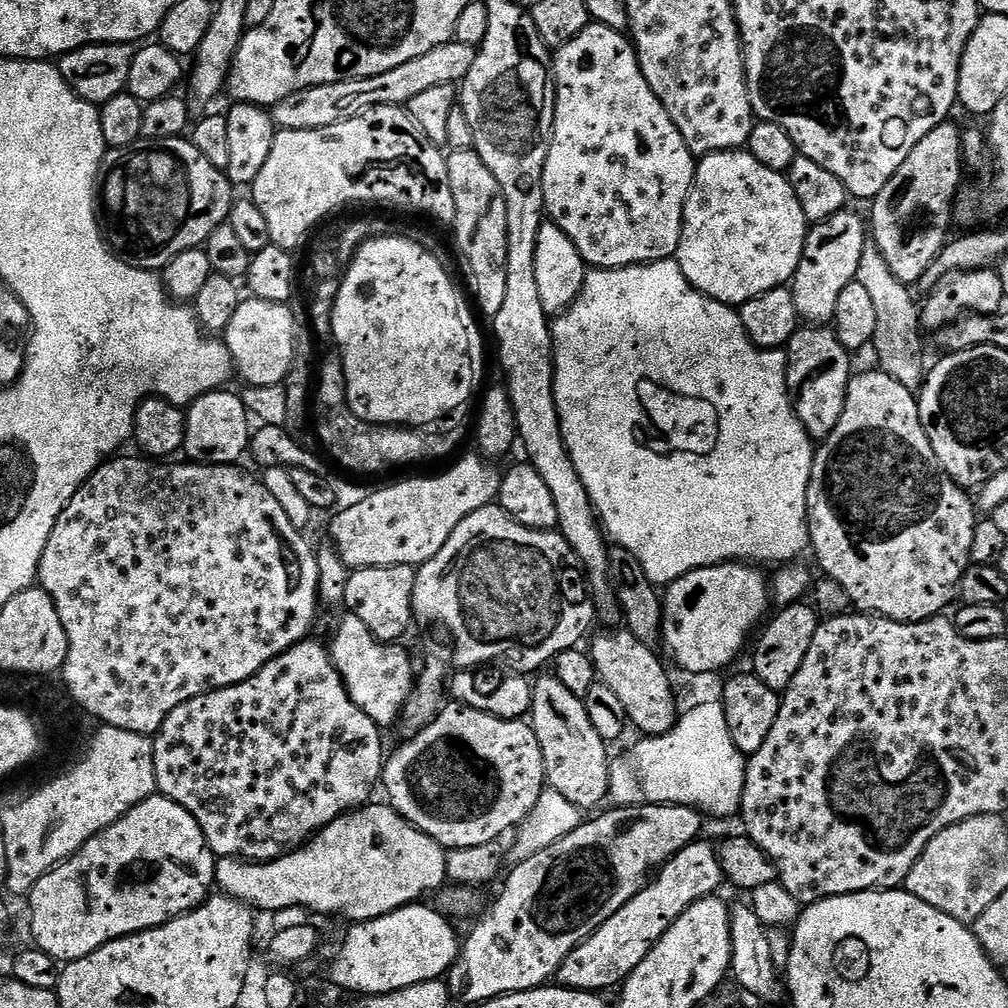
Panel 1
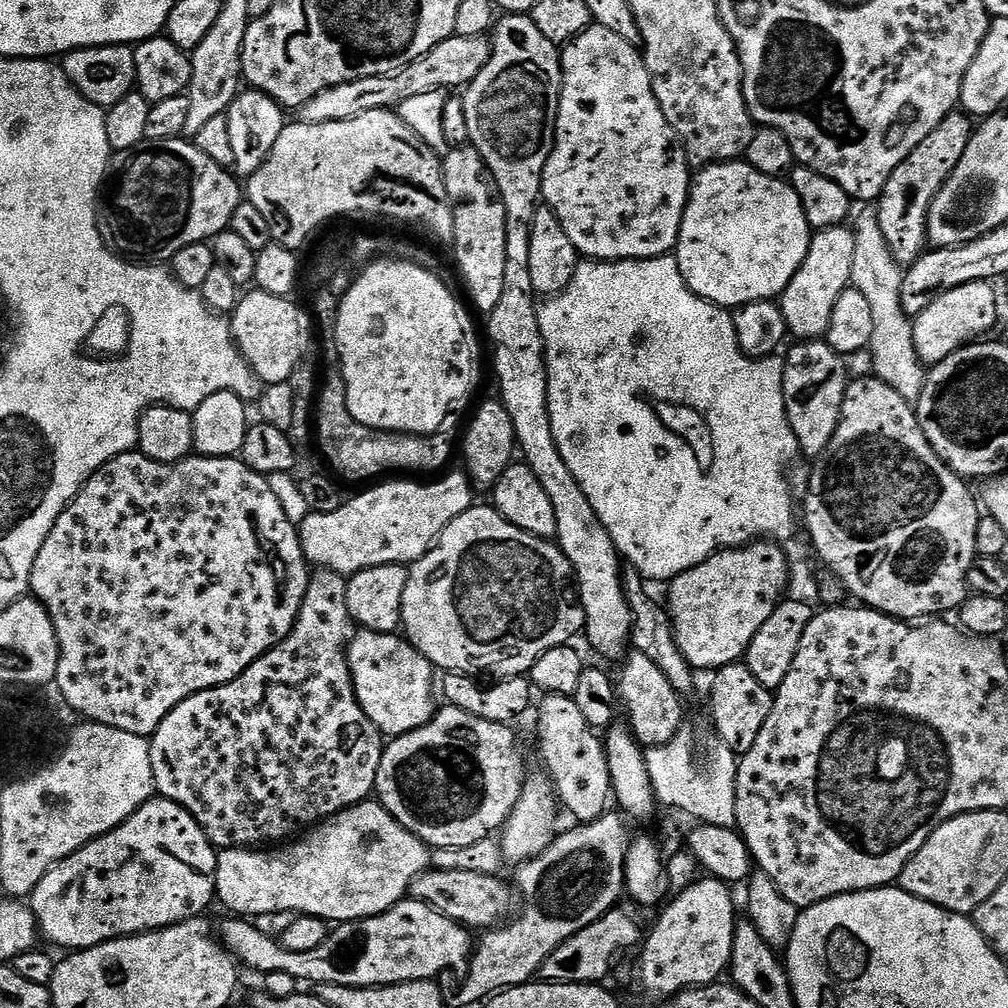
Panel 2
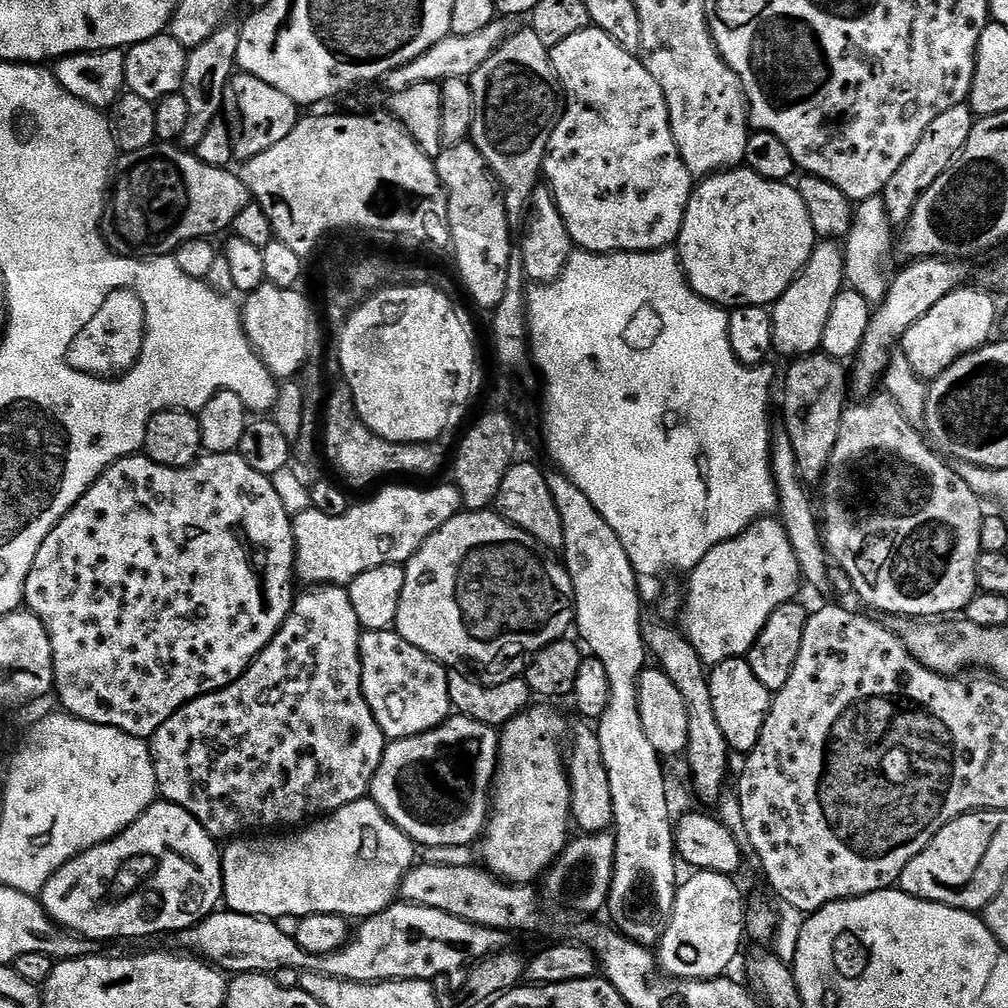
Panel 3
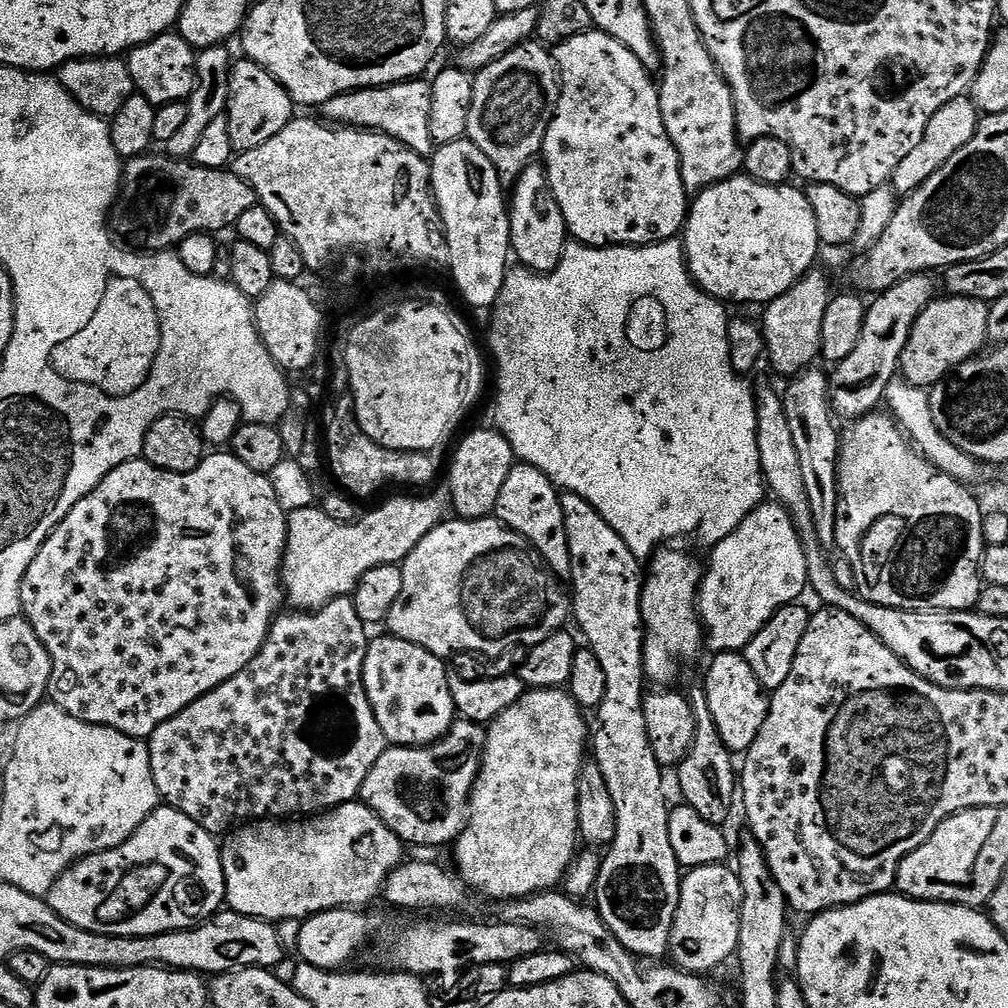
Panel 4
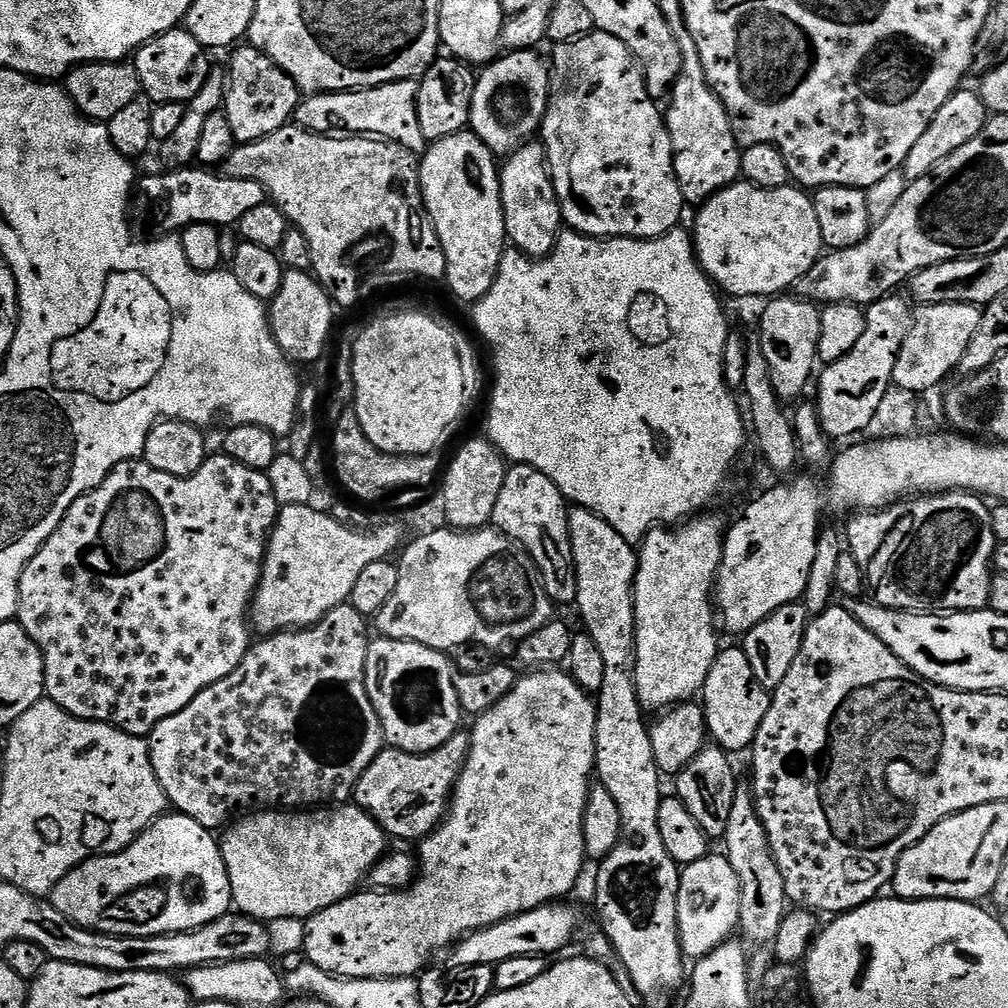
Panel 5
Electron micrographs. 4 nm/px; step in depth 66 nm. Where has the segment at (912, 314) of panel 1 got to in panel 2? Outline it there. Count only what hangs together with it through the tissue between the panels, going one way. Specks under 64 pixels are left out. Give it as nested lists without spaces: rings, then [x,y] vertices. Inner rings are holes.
[[[872,206],[865,208],[868,208],[865,212],[857,211],[855,213],[854,221],[856,220],[856,224],[851,225],[854,234],[854,262],[850,265],[851,287],[856,288],[858,294],[863,294],[867,299],[871,314],[874,317],[874,349],[876,348],[874,375],[876,379],[886,382],[886,386],[890,386],[890,390],[898,390],[898,394],[902,394],[902,398],[906,398],[909,402],[915,402],[920,399],[924,389],[926,366],[914,350],[912,320],[902,310],[900,291],[902,290],[905,269],[893,258],[890,246],[886,246],[886,236],[882,234],[882,226],[876,217],[877,209]]]

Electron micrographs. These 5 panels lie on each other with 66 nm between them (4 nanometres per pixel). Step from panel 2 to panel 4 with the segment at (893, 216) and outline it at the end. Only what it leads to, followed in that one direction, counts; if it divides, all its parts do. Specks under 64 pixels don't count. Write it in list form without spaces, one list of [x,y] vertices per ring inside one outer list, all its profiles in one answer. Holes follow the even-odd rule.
[[[965,94],[946,102],[946,106],[942,106],[942,110],[938,110],[938,114],[930,118],[930,126],[926,126],[922,142],[918,142],[918,146],[914,146],[914,150],[910,150],[910,154],[906,154],[902,162],[898,162],[898,170],[894,170],[890,181],[892,189],[901,197],[909,196],[911,192],[918,190],[918,186],[922,186],[926,178],[930,178],[939,168],[946,166],[946,162],[950,162],[950,158],[954,158],[954,154],[958,154],[958,150],[962,150],[962,146],[966,146],[966,142],[974,138],[981,119],[982,113],[971,95]]]

